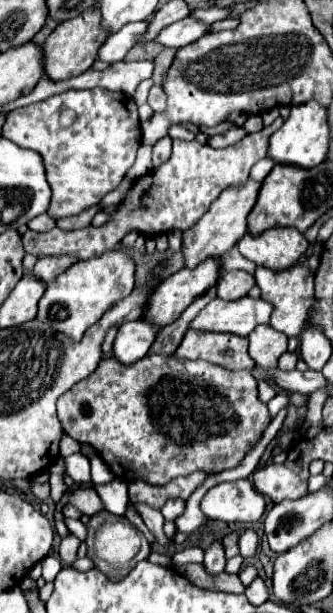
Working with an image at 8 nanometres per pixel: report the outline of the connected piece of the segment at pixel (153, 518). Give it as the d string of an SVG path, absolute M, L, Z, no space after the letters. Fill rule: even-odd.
M129 501L129 505L133 505L135 507L135 511L139 511L139 515L141 515L141 519L145 521L145 525L149 527L149 531L155 535L155 539L157 539L157 543L161 543L161 545L167 545L169 543L169 539L167 539L167 535L163 533L163 515L157 511L157 509L153 509L153 507L149 507L149 505L145 505L145 503L131 503Z

